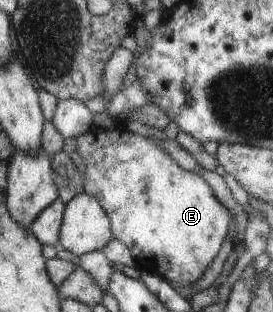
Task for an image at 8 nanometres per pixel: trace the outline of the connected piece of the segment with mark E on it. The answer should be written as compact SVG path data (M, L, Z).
M96 127L87 131L87 134L77 136L75 140L77 140L77 153L83 158L86 165L85 173L83 174L84 192L96 198L109 215L111 219L111 238L123 242L137 262L141 260L145 260L145 262L149 262L150 260L153 262L156 274L162 278L173 280L173 282L183 284L183 286L185 286L185 284L193 284L194 281L199 280L201 276L205 274L205 270L207 270L209 265L215 260L217 254L219 254L219 250L221 250L221 246L223 246L223 240L225 240L225 237L229 234L229 226L231 226L231 211L229 212L229 209L217 199L203 176L196 172L183 170L159 144L155 144L153 140L135 134L130 130L123 132L123 130L118 131L114 128L114 130L110 131Z

